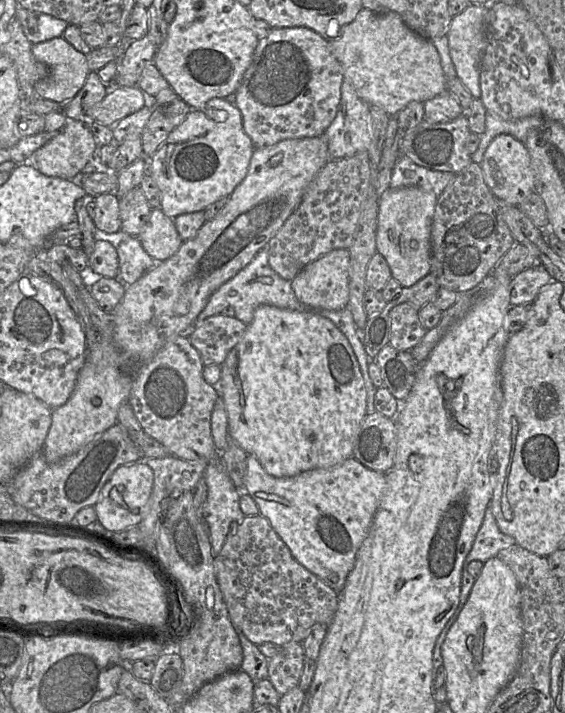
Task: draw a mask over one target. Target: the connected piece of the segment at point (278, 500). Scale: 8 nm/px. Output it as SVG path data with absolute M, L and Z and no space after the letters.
M248 455L244 491L255 501L264 516L303 567L340 593L352 571L356 555L371 528L374 515L386 487L386 475L366 468L354 457L330 468L304 471L292 477L277 478L268 474L254 455Z

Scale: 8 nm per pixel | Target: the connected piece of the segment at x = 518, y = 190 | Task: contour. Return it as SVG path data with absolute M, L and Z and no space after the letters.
M499 134L496 136L484 152L479 165L483 171L485 183L497 199L518 206L535 192L535 174L528 150L521 141L511 135Z

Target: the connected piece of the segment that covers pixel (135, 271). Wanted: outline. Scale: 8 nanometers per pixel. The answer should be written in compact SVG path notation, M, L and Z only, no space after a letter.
M121 236L116 240L115 247L119 261L116 280L125 286L135 283L156 264L137 237Z

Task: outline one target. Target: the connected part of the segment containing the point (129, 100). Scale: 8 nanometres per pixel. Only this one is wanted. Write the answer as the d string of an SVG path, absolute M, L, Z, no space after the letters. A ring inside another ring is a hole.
M113 86L106 97L86 111L86 116L112 128L125 117L147 105L147 98L138 87Z

